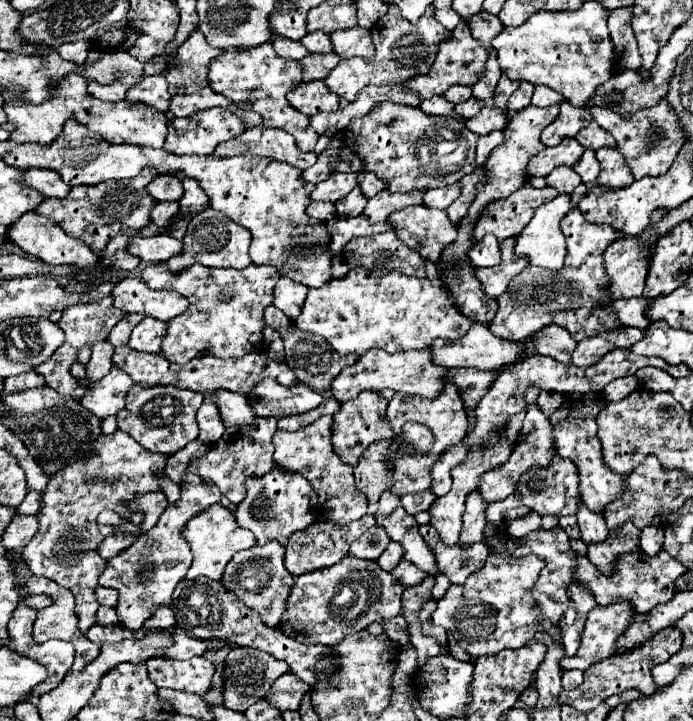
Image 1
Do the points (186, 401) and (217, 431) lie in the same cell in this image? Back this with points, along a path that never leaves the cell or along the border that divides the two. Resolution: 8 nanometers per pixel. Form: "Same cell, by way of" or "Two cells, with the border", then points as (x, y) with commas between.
Two cells, with the border (198, 439), (199, 425), (196, 417), (199, 408), (202, 406), (202, 401), (204, 400), (205, 396)

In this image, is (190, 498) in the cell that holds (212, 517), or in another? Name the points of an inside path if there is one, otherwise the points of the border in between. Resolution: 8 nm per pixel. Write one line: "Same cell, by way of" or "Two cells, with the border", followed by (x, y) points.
Two cells, with the border (184, 578), (193, 561), (191, 547), (183, 536), (185, 526), (189, 523), (189, 520), (192, 520), (197, 514), (204, 512), (209, 506), (220, 503)

